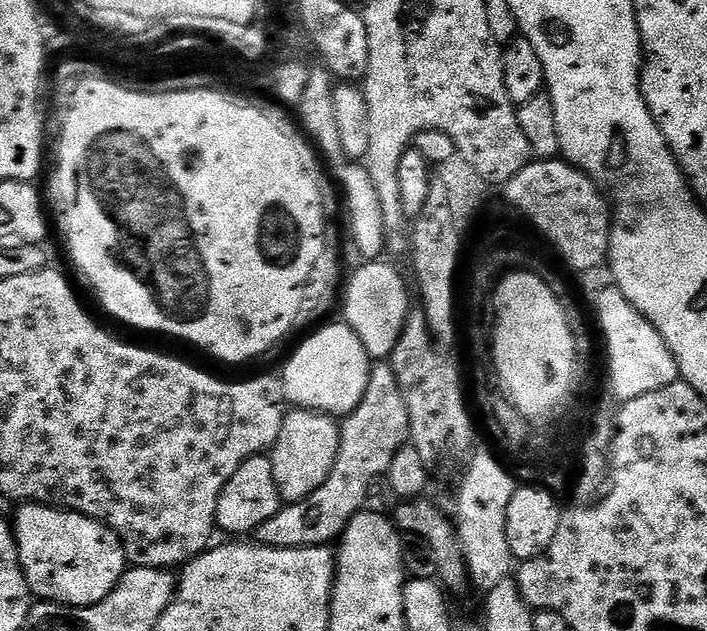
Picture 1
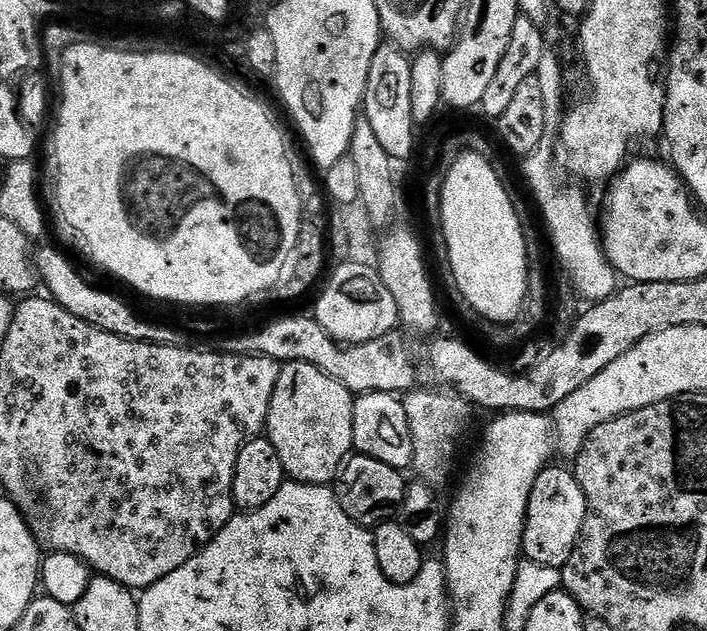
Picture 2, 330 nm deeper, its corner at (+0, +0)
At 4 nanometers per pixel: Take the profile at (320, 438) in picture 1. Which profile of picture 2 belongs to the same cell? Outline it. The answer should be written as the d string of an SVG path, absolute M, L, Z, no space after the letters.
M306 362L284 364L270 398L266 438L278 450L285 473L297 484L331 485L353 451L354 394L330 374Z

